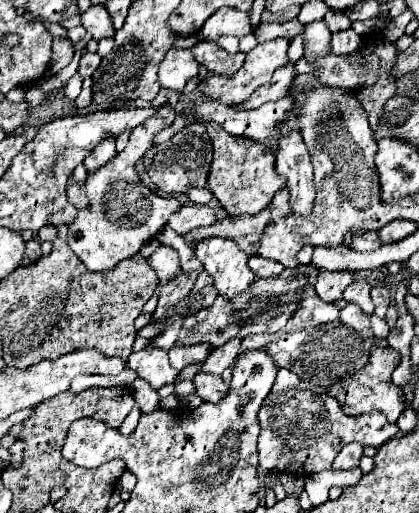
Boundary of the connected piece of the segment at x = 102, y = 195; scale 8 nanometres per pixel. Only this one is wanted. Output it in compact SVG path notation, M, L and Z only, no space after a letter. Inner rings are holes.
M165 103L157 109L149 121L137 125L131 131L127 147L117 153L103 169L87 177L85 185L79 187L73 181L67 183L69 201L77 207L77 217L69 225L69 247L87 265L87 269L103 273L111 271L119 261L133 257L141 245L149 243L165 227L167 219L181 209L179 199L159 197L151 193L135 173L135 163L153 147L153 139L159 131L169 127L177 113ZM137 187L137 189L135 189Z

